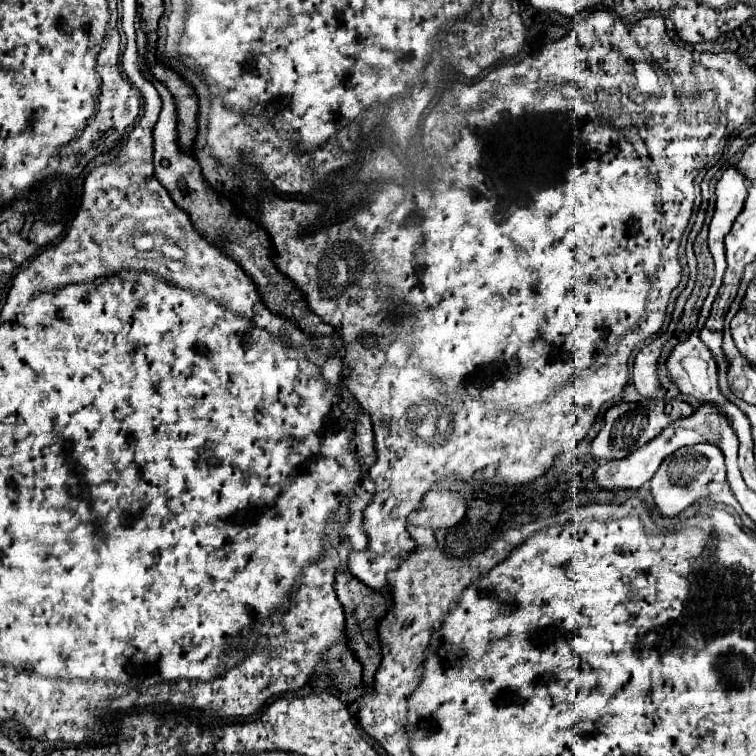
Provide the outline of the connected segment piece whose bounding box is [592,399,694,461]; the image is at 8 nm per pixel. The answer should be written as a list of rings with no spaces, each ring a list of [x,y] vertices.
[[[644,399],[644,401],[634,401],[634,403],[620,401],[606,411],[604,427],[598,433],[598,437],[592,441],[592,455],[602,461],[626,457],[628,453],[632,453],[632,449],[640,449],[648,441],[652,441],[672,421],[690,417],[692,411],[694,407],[682,399]]]

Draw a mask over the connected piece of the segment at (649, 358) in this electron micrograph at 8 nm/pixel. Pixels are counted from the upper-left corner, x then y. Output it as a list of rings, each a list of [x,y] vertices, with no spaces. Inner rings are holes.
[[[665,334],[660,335],[656,341],[646,345],[634,359],[634,385],[640,395],[644,397],[654,397],[660,391],[660,379],[658,379],[658,361],[660,361],[660,351],[665,342]]]

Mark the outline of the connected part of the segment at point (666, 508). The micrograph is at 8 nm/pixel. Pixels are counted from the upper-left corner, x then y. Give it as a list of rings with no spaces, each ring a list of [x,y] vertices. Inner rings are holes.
[[[712,443],[684,447],[684,449],[678,449],[676,453],[672,453],[670,457],[666,457],[664,463],[660,465],[660,469],[656,471],[656,475],[650,479],[650,487],[652,487],[652,495],[654,495],[658,511],[666,517],[676,517],[680,511],[684,511],[686,507],[690,507],[694,501],[698,501],[702,497],[726,503],[726,505],[734,507],[736,511],[740,511],[740,505],[738,505],[734,493],[730,491],[730,485],[726,479],[724,455]]]

